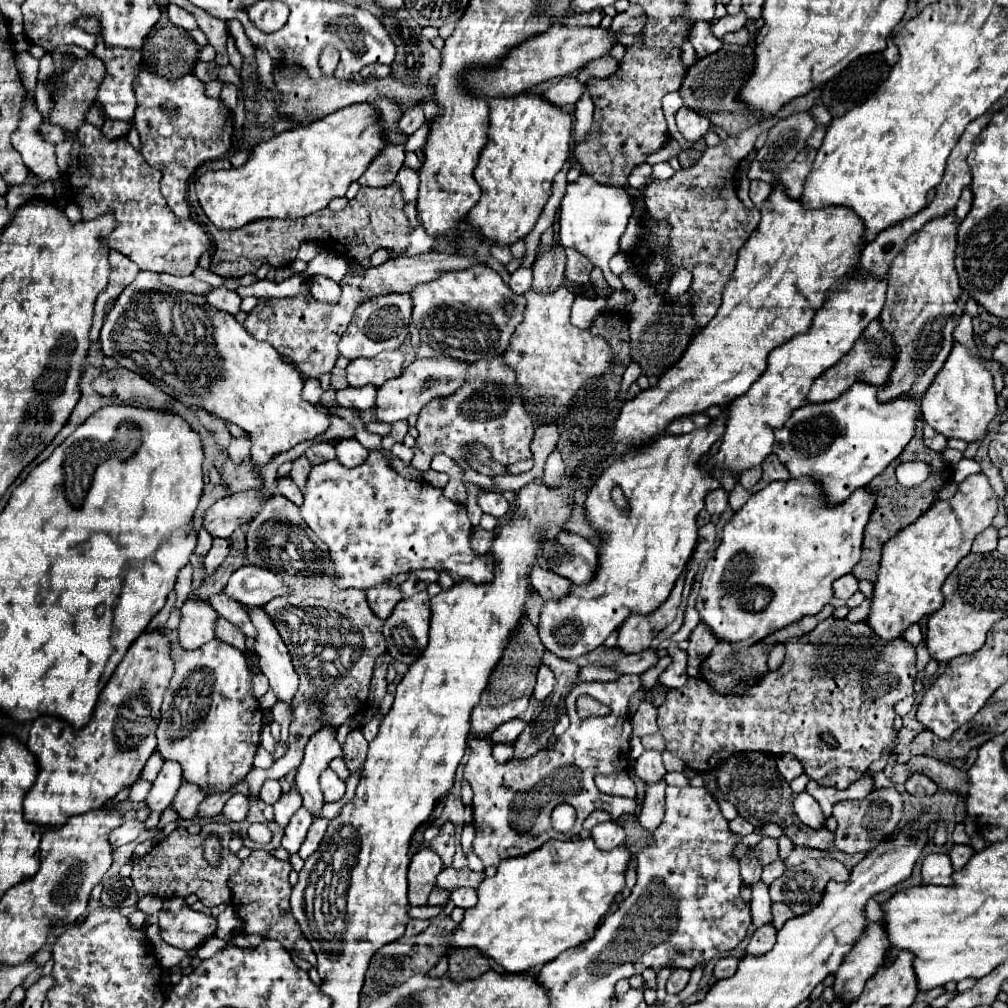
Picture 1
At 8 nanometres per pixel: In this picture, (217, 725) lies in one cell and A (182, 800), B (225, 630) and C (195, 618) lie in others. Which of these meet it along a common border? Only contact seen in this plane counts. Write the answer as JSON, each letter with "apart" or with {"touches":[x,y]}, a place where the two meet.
{"A":{"touches":[194,786]},"B":{"touches":[229,644]},"C":{"touches":[194,648]}}

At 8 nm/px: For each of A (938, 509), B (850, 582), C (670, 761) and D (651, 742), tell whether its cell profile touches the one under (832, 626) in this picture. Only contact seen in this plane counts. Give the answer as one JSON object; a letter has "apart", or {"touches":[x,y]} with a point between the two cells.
{"A":{"touches":[878,636]},"B":"apart","C":{"touches":[677,757]},"D":{"touches":[664,738]}}

